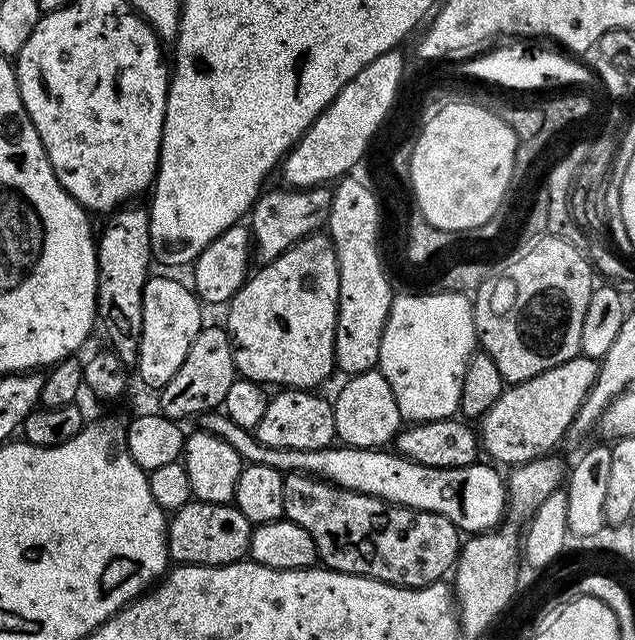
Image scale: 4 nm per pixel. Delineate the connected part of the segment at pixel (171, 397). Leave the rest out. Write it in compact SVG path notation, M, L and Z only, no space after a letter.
M207 324L192 341L184 363L165 378L157 408L163 417L179 423L186 423L189 417L201 418L202 414L225 406L228 387L232 387L235 379L234 344L230 342L230 334L221 324Z

